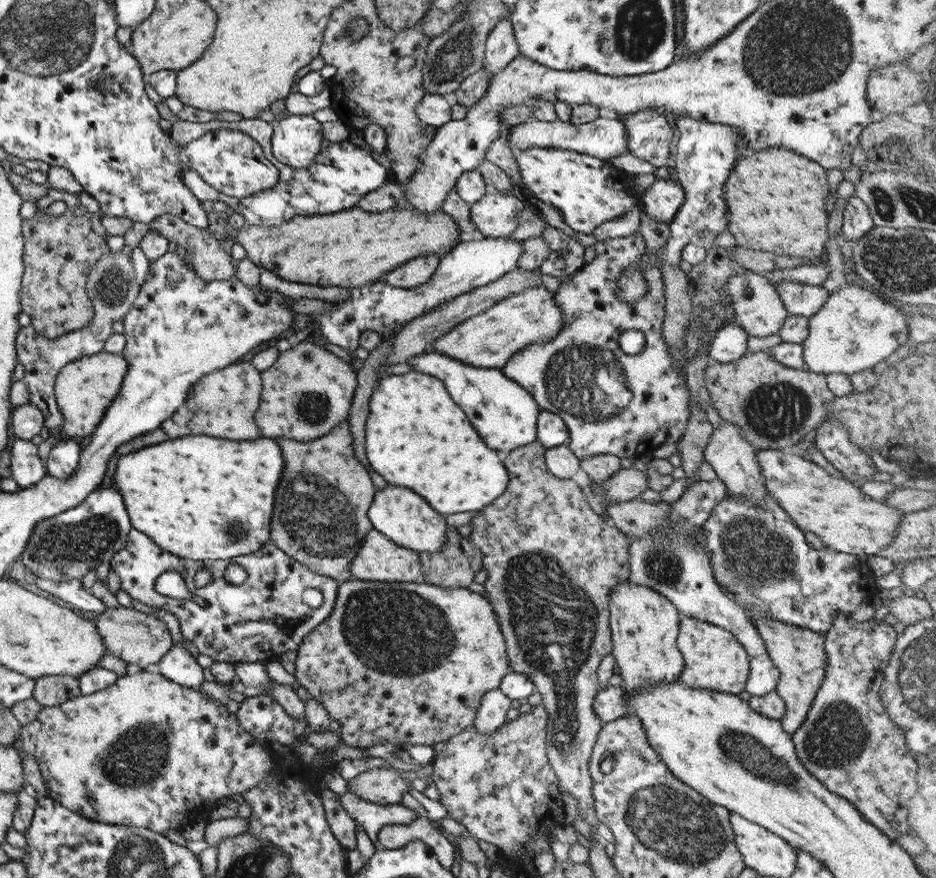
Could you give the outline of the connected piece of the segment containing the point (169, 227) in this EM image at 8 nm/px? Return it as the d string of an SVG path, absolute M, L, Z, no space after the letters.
M159 215L149 222L151 230L161 233L166 239L177 239L182 248L185 249L185 261L190 264L195 274L206 281L227 280L234 276L235 265L229 256L228 248L224 242L219 240L211 231L200 229L173 215Z

